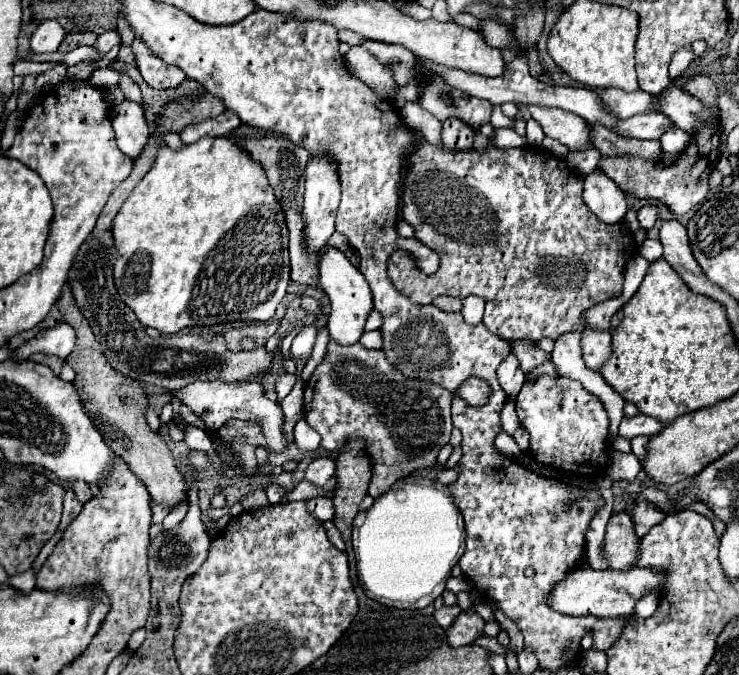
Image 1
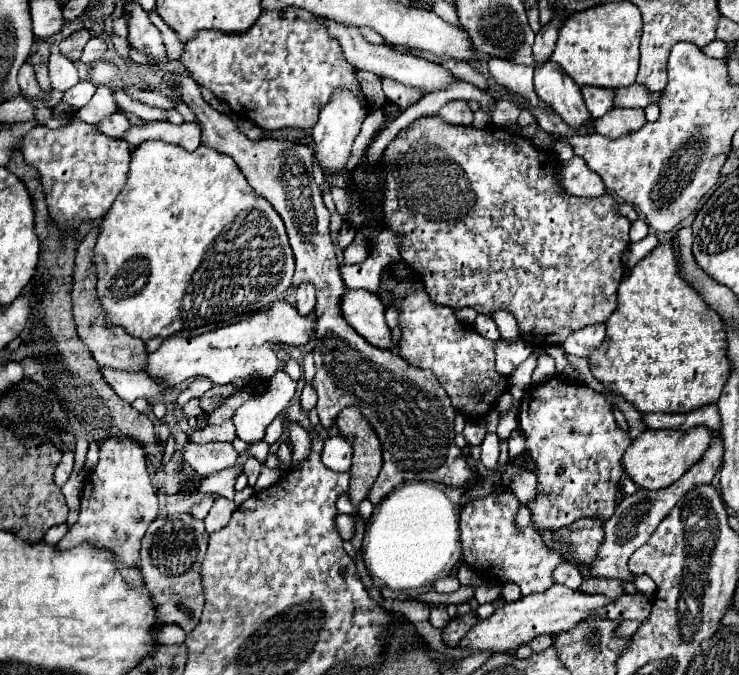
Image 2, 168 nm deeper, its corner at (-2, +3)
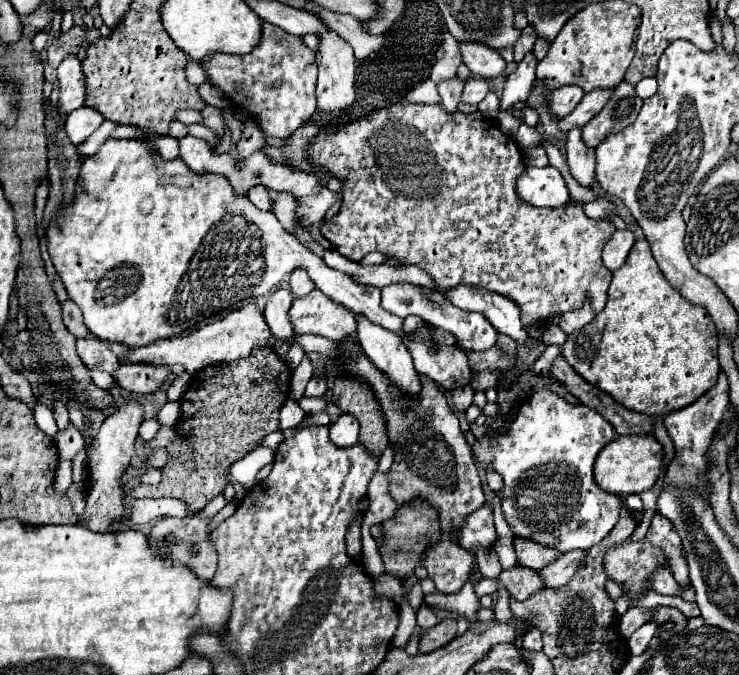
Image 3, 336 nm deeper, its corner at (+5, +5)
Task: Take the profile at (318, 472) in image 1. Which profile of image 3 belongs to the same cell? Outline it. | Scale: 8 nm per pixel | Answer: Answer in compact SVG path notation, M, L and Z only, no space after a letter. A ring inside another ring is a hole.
M342 414L334 424L330 424L330 442L340 448L354 446L358 442L358 422L350 414Z

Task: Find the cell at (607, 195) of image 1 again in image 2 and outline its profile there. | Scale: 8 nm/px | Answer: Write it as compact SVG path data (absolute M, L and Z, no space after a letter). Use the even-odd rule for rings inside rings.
M573 156L573 160L567 160L561 164L557 180L559 180L563 192L567 190L567 194L571 194L571 196L595 198L595 196L605 194L603 180L595 172L591 172L587 168L585 160L579 156Z

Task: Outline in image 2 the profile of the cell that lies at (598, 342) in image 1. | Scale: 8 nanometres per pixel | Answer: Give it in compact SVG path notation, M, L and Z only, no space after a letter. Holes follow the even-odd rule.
M591 324L587 328L581 328L579 332L573 332L565 342L563 348L567 354L573 356L589 356L593 348L597 348L605 338L605 324Z

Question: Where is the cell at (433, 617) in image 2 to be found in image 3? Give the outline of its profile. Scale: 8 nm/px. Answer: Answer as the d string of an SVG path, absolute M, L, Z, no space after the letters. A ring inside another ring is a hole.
M430 606L420 608L420 610L416 612L416 620L418 620L418 626L424 628L424 630L428 630L428 628L432 628L432 626L438 624L438 618L436 618L436 614L432 612Z

